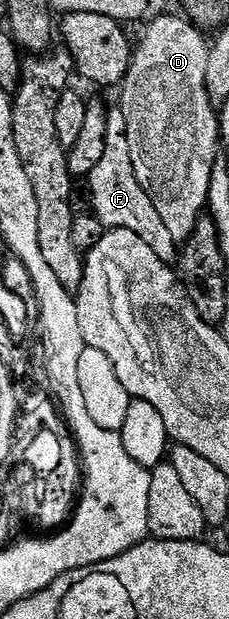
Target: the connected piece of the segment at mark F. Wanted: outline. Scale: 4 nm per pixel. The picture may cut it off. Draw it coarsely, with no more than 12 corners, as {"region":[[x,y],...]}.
{"region":[[108,110],[106,150],[86,179],[91,213],[163,262],[178,243],[142,192],[126,116]]}

